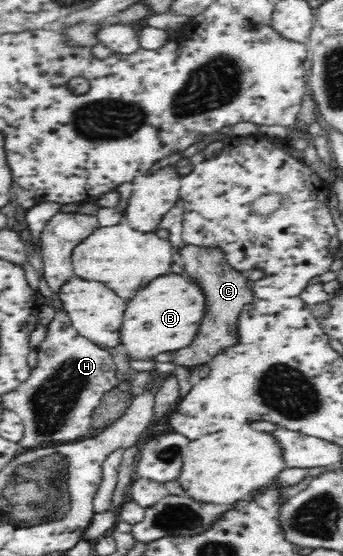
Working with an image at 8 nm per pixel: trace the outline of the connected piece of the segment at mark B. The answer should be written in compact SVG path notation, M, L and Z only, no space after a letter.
M171 272L153 279L133 299L128 300L121 325L121 343L131 359L156 359L191 345L205 317L207 299L203 289L186 274Z

